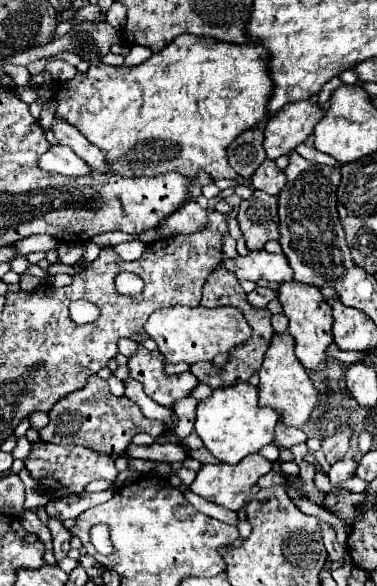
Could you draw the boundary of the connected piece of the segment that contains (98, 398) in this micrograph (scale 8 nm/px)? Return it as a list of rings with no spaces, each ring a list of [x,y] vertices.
[[[95,374],[88,379],[87,386],[61,398],[49,412],[49,424],[39,432],[43,442],[67,444],[67,446],[87,446],[103,454],[119,456],[125,454],[131,438],[139,432],[147,432],[157,438],[165,432],[165,424],[159,420],[149,420],[139,412],[139,406],[129,398],[113,396],[109,392],[107,380]]]

